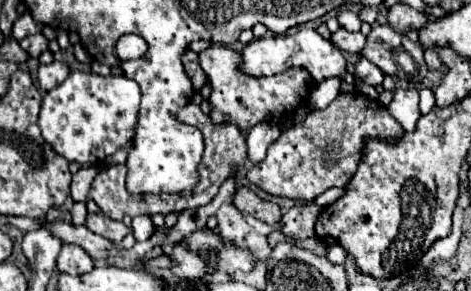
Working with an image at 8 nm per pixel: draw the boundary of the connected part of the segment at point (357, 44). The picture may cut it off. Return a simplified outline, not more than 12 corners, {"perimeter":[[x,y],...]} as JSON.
{"perimeter":[[339,28],[331,34],[339,50],[357,54],[365,46],[361,32]]}

